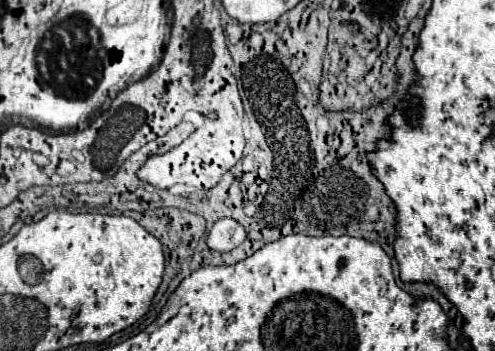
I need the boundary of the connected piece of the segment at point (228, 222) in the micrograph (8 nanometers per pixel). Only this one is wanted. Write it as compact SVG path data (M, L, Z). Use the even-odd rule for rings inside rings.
M219 219L209 231L207 245L213 251L231 251L245 241L245 229L235 219Z

